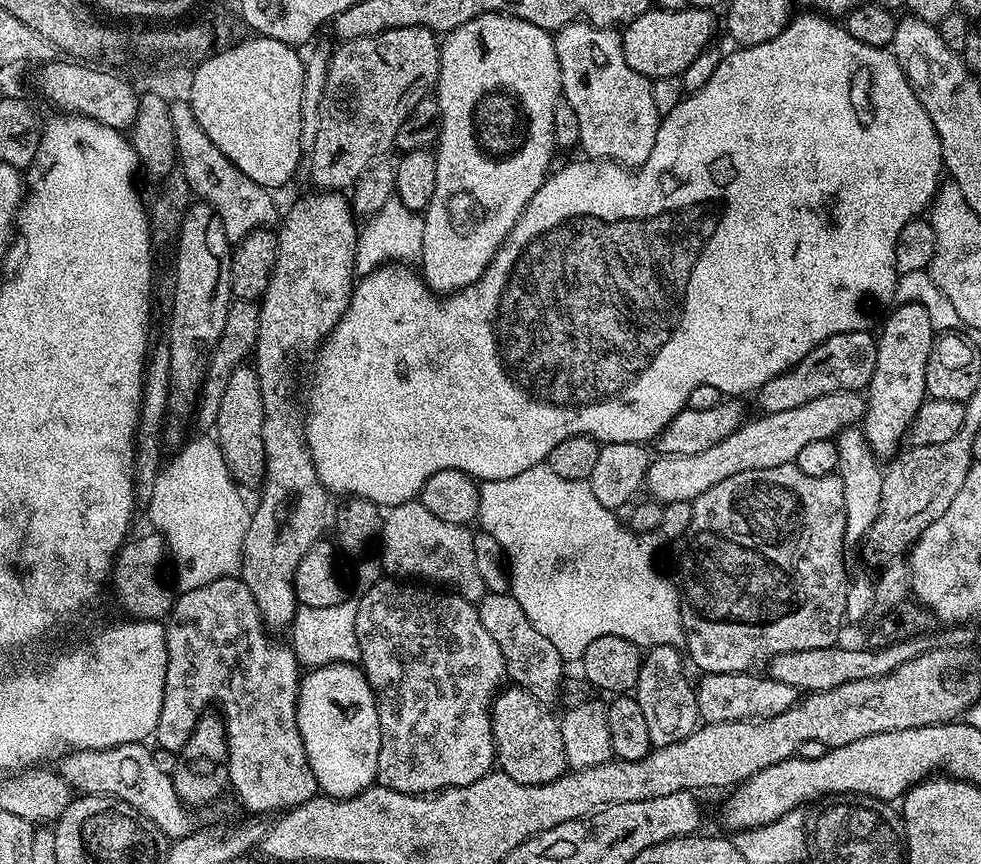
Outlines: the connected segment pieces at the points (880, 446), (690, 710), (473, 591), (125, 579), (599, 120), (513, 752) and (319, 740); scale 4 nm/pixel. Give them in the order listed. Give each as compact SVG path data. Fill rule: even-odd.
M899 304L893 310L884 329L878 332L878 362L874 366L874 378L866 389L862 421L866 442L870 442L870 450L877 458L892 458L901 451L900 443L911 433L912 423L928 396L926 366L934 339L930 314L917 304Z
M660 644L649 652L647 649L640 662L634 695L638 706L642 706L646 727L650 729L650 742L657 748L682 742L682 738L686 738L698 727L700 711L696 690L693 681L688 681L688 676L684 673L683 663L685 664L685 661L682 659L681 649L679 652L668 644Z
M413 498L387 509L384 527L380 529L379 548L379 563L389 577L447 586L455 595L475 604L487 595L487 588L475 565L473 533L465 525L434 518L434 514L430 514L430 510L426 510L419 499Z
M149 531L147 536L129 539L114 557L110 573L110 588L122 607L128 608L127 615L134 620L163 621L172 611L174 592L164 581L166 545L159 532Z
M577 22L568 24L566 27L559 29L555 33L556 53L558 54L558 66L560 67L560 83L562 85L563 99L574 110L574 114L578 114L578 127L580 130L579 151L585 157L593 160L613 160L616 164L623 164L629 170L635 170L641 164L646 162L646 158L650 158L650 150L654 150L654 138L658 138L658 126L662 119L658 106L654 102L654 94L652 93L653 81L647 76L638 74L638 70L634 70L626 62L626 54L624 53L624 42L621 33L616 28L599 28L587 22Z
M505 687L492 702L492 733L496 743L496 764L514 782L538 786L565 775L568 763L562 746L560 721L525 688Z
M355 663L311 669L300 682L296 717L308 765L323 795L349 800L377 783L382 734L376 695Z

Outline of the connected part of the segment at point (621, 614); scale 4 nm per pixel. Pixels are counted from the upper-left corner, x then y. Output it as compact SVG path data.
M544 464L522 470L514 478L485 480L480 484L478 524L498 538L508 558L510 594L526 610L526 618L534 622L536 629L554 642L554 650L566 662L579 661L594 638L617 636L636 640L636 628L683 629L680 597L673 581L656 569L655 539L620 524L613 509L594 498L589 481L558 478Z

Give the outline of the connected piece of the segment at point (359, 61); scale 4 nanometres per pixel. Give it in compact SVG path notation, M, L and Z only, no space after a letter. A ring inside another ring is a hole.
M406 26L405 28L388 28L373 36L363 36L357 40L346 40L340 49L331 53L328 73L326 74L325 93L322 94L320 116L321 129L315 139L312 163L312 180L320 190L348 190L364 173L372 167L374 161L383 152L392 148L400 128L406 124L404 99L408 91L419 82L422 87L431 89L440 77L440 45L437 33L429 28Z

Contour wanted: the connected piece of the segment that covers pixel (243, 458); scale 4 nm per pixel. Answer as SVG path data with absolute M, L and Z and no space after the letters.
M241 366L230 374L226 390L222 393L222 406L218 406L218 418L214 435L222 450L223 461L230 470L232 479L239 487L248 488L263 481L265 474L265 442L262 441L262 422L265 420L262 386L255 367Z

